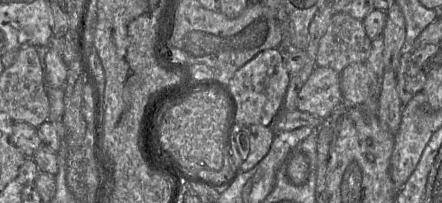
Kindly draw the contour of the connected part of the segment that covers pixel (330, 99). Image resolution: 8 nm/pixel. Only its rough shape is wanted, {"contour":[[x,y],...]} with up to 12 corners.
{"contour":[[316,67],[297,109],[324,119],[342,102],[340,73]]}

